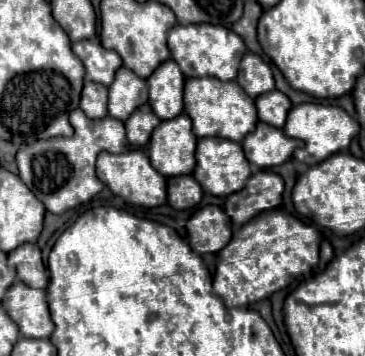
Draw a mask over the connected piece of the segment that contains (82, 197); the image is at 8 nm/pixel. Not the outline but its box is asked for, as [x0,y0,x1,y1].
[16,108,128,214]

